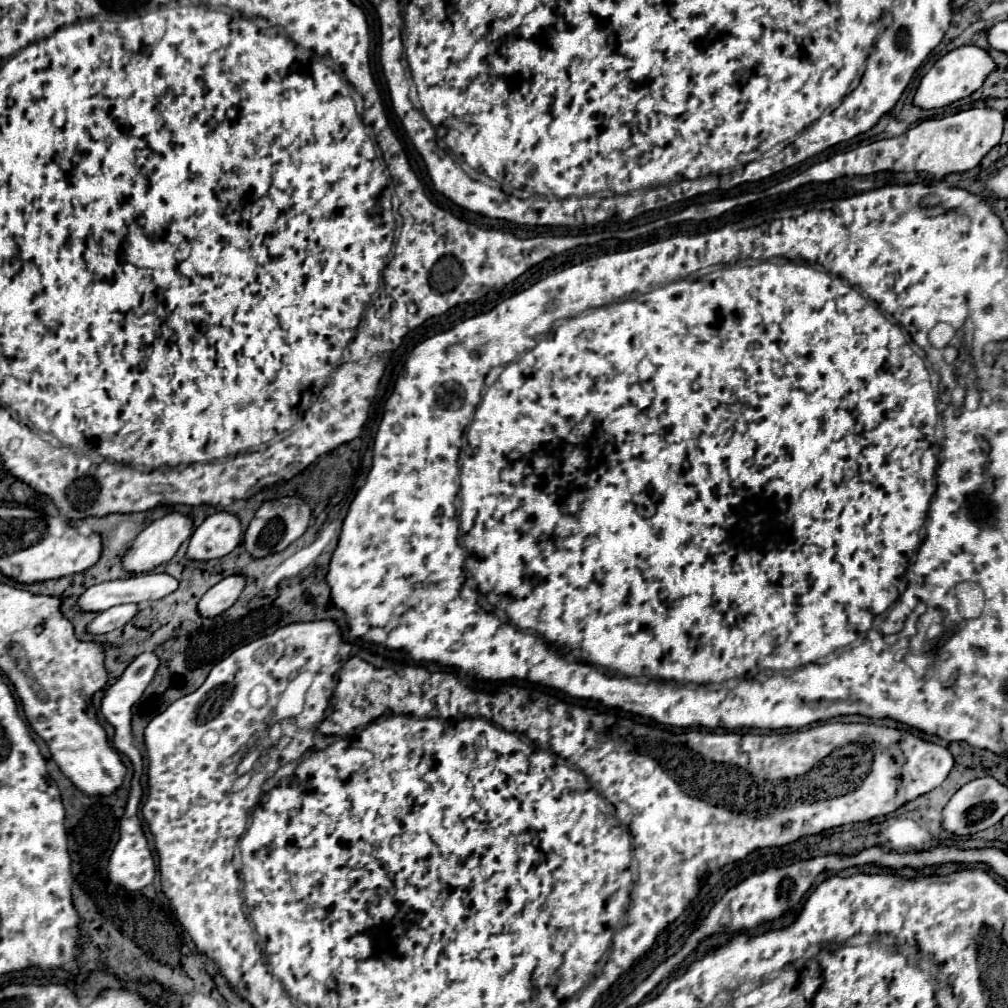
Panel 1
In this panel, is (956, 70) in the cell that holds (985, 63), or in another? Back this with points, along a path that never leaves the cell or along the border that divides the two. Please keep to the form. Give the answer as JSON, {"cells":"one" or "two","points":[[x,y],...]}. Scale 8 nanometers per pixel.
{"cells":"one","points":[[970,61]]}

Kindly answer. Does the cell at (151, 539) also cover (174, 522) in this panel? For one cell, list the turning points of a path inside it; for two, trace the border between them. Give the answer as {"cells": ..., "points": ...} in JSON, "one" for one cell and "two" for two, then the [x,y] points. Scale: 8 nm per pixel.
{"cells":"one","points":[[162,527]]}

